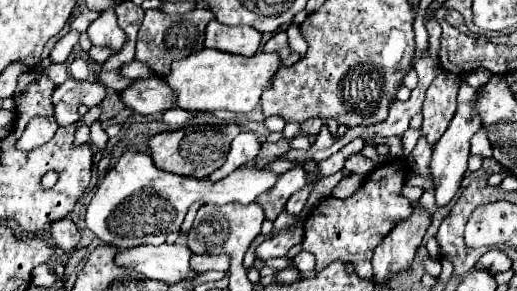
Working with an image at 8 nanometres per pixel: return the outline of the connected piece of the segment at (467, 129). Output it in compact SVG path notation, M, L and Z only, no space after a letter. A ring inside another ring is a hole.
M461 81L457 94L457 111L455 117L451 119L445 135L439 139L439 143L433 147L433 159L431 159L431 173L433 173L433 181L435 181L435 199L437 199L437 207L447 205L455 193L461 187L461 179L467 171L467 159L469 159L469 139L481 129L481 119L475 111L475 95L477 91L467 85L465 81Z

